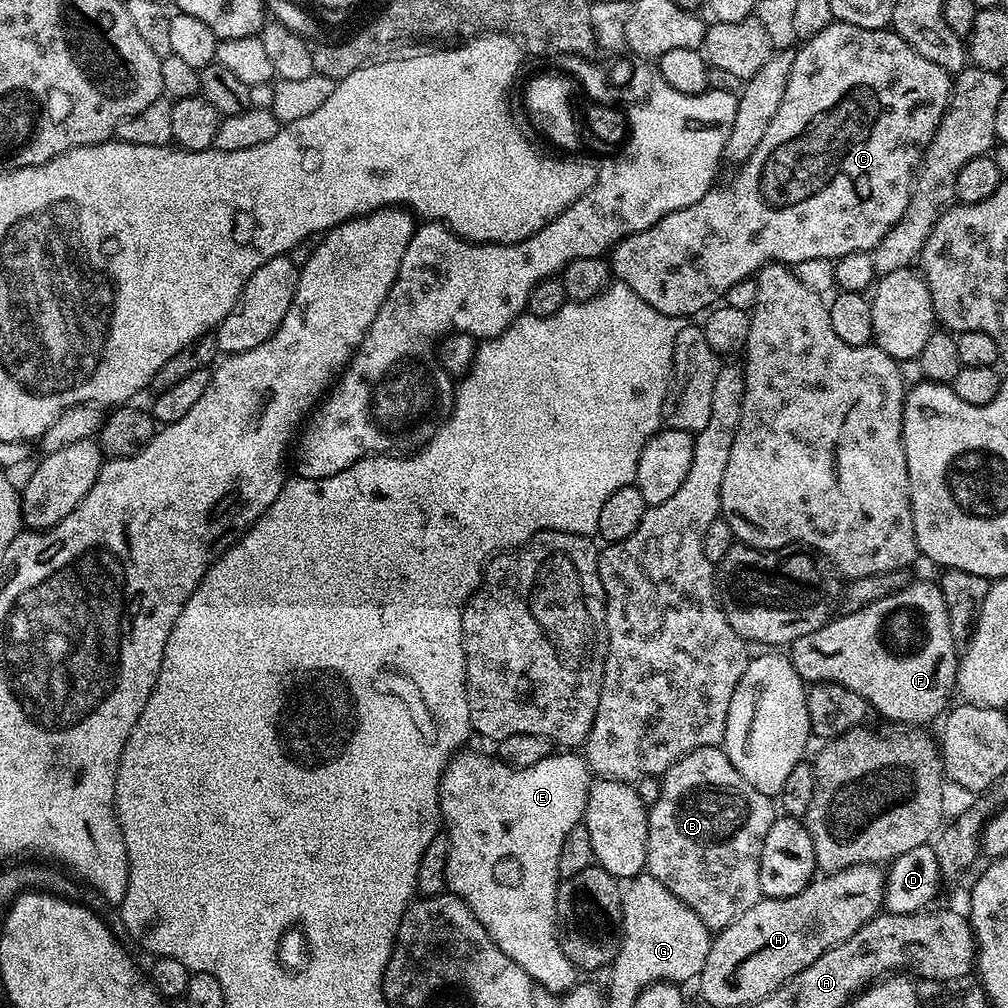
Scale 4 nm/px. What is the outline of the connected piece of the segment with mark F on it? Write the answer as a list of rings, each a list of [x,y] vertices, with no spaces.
[[[920,580],[917,584],[916,581],[908,583],[904,588],[898,589],[897,592],[891,592],[890,595],[886,598],[882,598],[878,602],[870,602],[865,608],[859,608],[857,612],[846,612],[837,615],[835,618],[829,620],[828,623],[823,624],[818,630],[814,630],[810,634],[798,638],[790,646],[790,659],[792,665],[796,667],[798,674],[805,682],[841,684],[842,687],[849,688],[858,693],[869,706],[875,708],[875,711],[877,708],[877,710],[888,719],[888,722],[895,722],[900,726],[924,726],[927,725],[927,720],[934,719],[936,715],[939,717],[941,713],[949,707],[948,695],[950,695],[951,692],[954,692],[954,689],[956,688],[958,642],[954,639],[952,631],[950,630],[950,618],[946,614],[946,602],[940,593],[939,583],[932,582],[932,584],[927,584],[926,581]]]

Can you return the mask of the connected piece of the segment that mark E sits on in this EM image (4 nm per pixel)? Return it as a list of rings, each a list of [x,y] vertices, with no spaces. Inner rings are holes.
[[[564,750],[559,753],[561,756],[559,754],[549,756],[543,764],[535,764],[525,768],[511,768],[509,764],[504,764],[495,755],[489,754],[487,756],[484,752],[468,751],[457,752],[448,761],[448,765],[445,766],[444,772],[440,776],[440,818],[450,846],[450,854],[446,858],[447,891],[458,898],[462,898],[462,902],[466,902],[466,906],[470,906],[474,918],[478,918],[478,922],[482,922],[486,934],[490,934],[490,938],[500,947],[502,954],[506,954],[518,966],[522,966],[522,970],[526,970],[526,974],[532,981],[539,987],[540,984],[544,987],[541,989],[545,993],[564,994],[577,983],[578,969],[566,958],[566,954],[560,949],[560,943],[556,937],[556,890],[562,879],[558,870],[558,853],[562,851],[562,842],[566,842],[566,834],[570,834],[570,830],[578,827],[584,819],[590,783],[588,761],[583,755],[577,754],[575,751]]]

